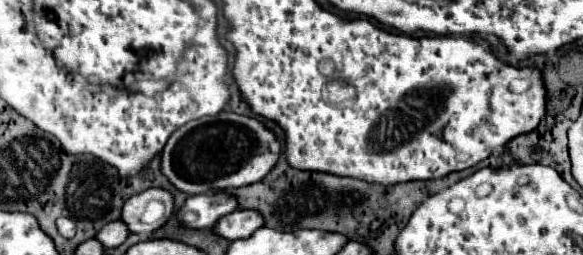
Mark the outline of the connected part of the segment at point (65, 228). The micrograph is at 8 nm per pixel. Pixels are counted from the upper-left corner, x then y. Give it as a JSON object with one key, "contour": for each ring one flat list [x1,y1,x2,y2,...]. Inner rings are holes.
{"contour":[[60,217,58,221,56,221,56,227,58,227,58,231,60,231,60,235,62,237,74,237,76,235,76,223,72,221,72,219,66,219,66,217]]}

